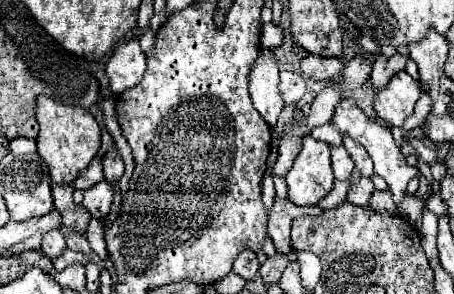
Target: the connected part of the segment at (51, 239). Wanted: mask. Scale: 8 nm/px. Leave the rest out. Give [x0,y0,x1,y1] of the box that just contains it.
[41,229,67,257]

